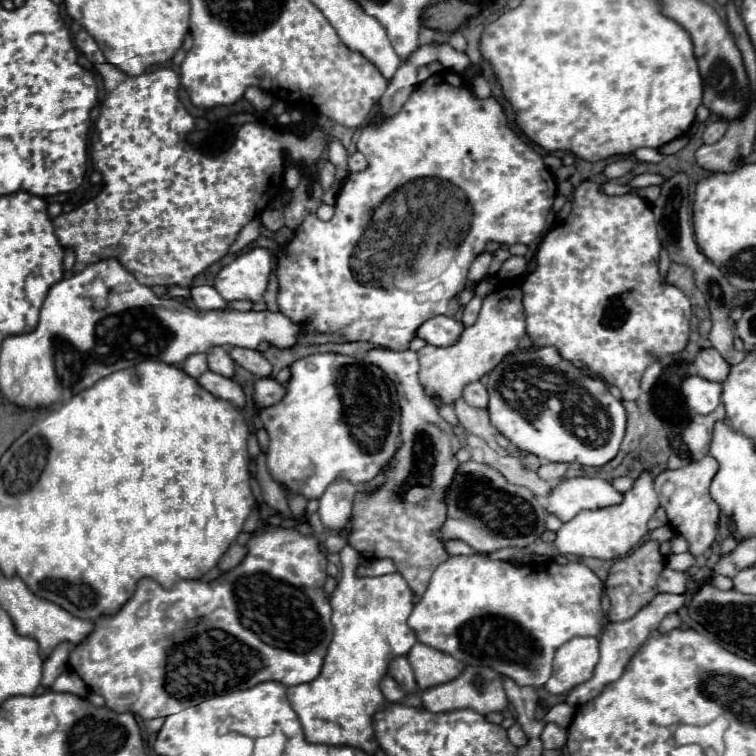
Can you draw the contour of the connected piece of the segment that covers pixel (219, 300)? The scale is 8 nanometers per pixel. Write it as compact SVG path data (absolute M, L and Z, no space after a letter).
M196 286L192 290L192 300L200 310L224 310L230 306L212 286Z

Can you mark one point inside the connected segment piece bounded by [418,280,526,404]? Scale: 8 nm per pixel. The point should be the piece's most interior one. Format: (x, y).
(444, 372)

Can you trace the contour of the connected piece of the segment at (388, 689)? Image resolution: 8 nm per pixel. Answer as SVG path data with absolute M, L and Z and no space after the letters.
M386 676L386 678L382 680L382 692L384 692L384 696L386 696L388 702L400 704L400 702L404 700L404 692L400 690L398 682L396 682L392 676Z

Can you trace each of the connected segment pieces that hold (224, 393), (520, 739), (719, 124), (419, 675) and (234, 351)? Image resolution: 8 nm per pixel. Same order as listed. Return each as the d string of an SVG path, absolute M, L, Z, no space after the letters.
M208 370L208 372L204 372L204 374L198 378L198 382L200 382L200 386L206 388L210 394L214 394L214 396L218 396L218 398L222 398L222 400L228 400L228 402L232 402L232 404L238 406L238 408L244 406L244 392L242 392L242 388L240 388L234 380L224 378L224 376Z
M514 724L514 726L508 728L508 738L510 738L510 742L512 742L516 748L522 748L522 746L528 744L528 738L526 738L524 730L520 728L520 724Z
M716 120L716 122L708 124L704 130L704 144L718 142L726 130L728 130L728 120Z
M418 642L410 650L408 662L414 670L420 690L454 680L464 670L462 662L458 662L456 658L452 658L440 650L434 650L432 646L426 646L422 642Z
M230 348L230 358L240 364L242 368L246 368L248 372L252 372L256 378L264 378L272 372L270 362L256 350L248 350L248 348Z

